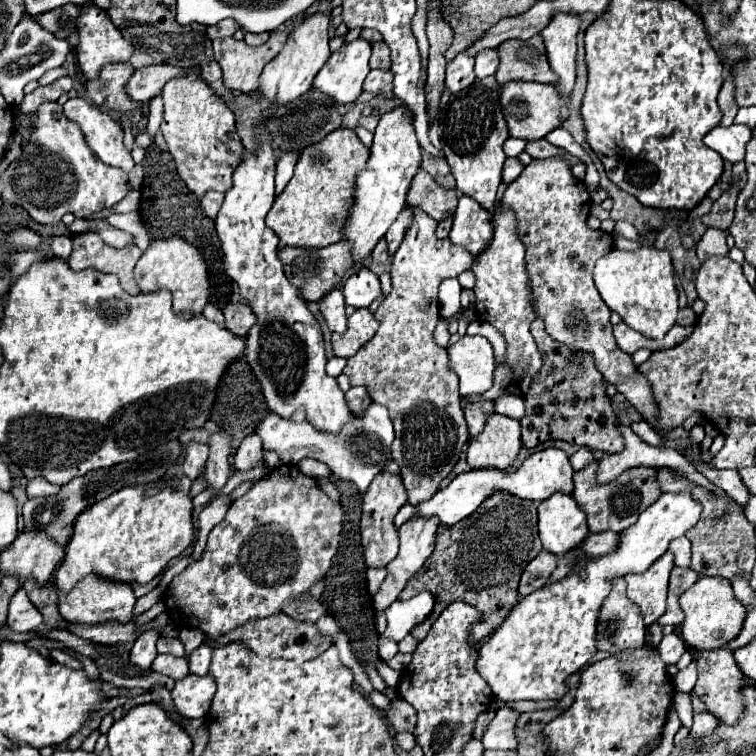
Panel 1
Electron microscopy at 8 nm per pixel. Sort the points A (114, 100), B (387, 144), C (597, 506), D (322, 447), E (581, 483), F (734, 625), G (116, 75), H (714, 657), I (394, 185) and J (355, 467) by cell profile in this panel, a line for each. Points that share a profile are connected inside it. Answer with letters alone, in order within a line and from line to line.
A G
B I
C E
D J
F
H

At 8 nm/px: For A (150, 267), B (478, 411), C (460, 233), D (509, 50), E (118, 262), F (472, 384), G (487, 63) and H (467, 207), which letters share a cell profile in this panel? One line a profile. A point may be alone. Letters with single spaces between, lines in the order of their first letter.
A
B
C H
D
E
F
G

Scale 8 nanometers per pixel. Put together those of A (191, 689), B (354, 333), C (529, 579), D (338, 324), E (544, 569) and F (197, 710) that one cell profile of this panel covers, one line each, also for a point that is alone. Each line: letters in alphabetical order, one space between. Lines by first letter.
A F
B
C E
D

